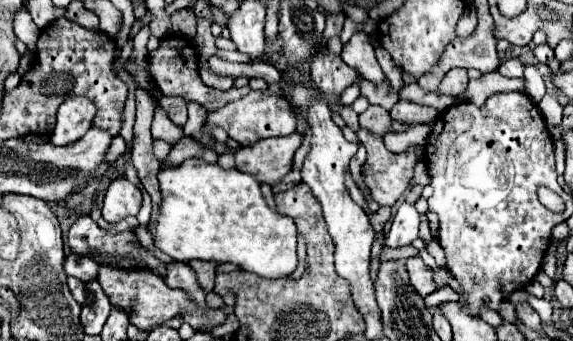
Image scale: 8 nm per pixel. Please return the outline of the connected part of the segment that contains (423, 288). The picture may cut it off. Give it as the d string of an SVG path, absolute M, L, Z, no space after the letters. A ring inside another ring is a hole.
M419 256L407 258L407 272L409 272L409 280L419 296L425 298L427 294L431 294L435 290L431 268L427 264L423 264L423 260Z

